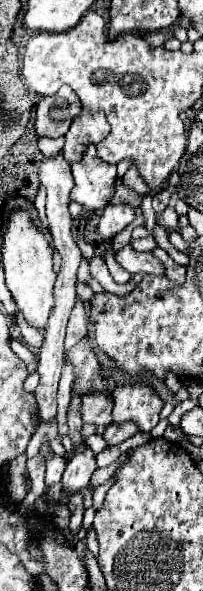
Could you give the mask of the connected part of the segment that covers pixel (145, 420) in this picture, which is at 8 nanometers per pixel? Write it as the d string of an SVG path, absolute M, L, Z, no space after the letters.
M118 382L112 390L114 422L122 424L134 420L142 432L150 432L158 424L164 402L146 382Z

